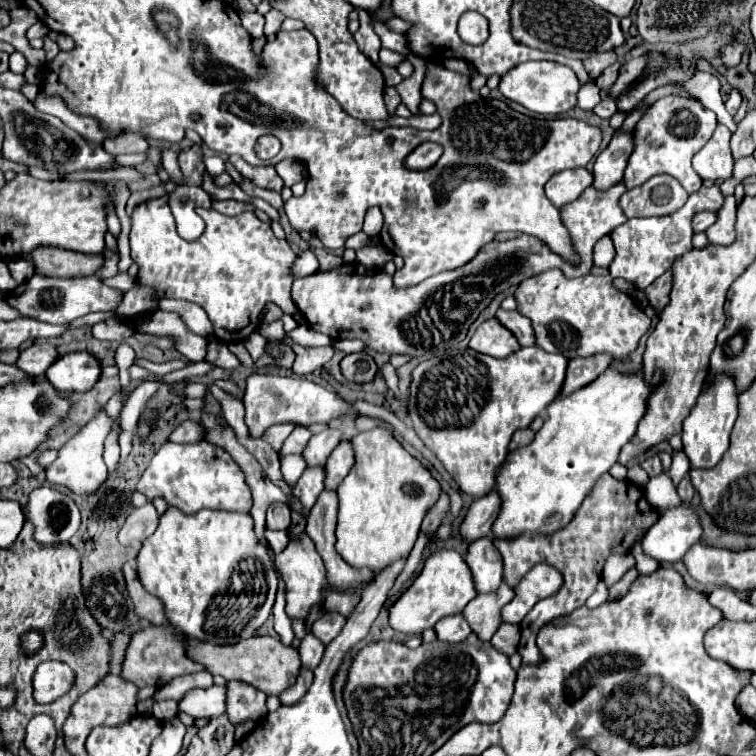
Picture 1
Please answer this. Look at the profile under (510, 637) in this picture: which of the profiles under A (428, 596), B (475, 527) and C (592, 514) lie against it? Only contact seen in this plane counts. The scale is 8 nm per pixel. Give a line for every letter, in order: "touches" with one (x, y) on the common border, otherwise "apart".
A: apart
B: apart
C: touches (519, 638)

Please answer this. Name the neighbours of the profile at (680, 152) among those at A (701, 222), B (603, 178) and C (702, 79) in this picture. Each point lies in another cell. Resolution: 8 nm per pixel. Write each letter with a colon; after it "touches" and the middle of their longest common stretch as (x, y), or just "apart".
A: apart
B: touches (628, 156)
C: touches (707, 108)

